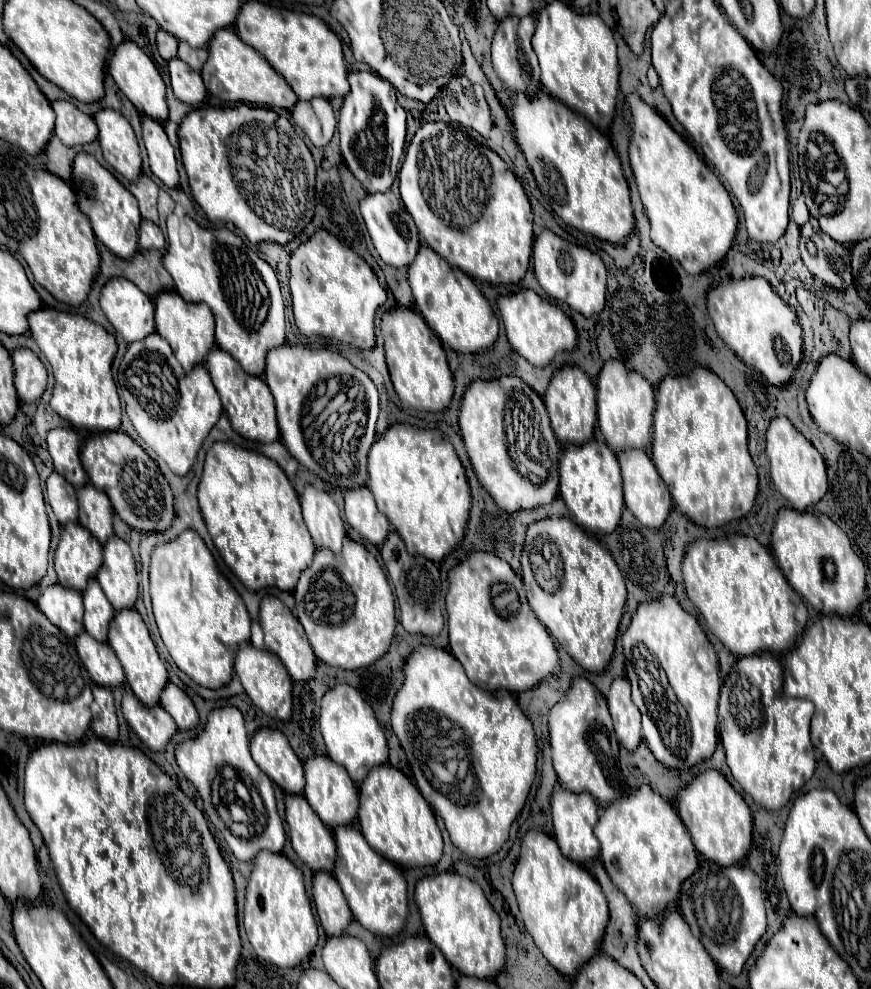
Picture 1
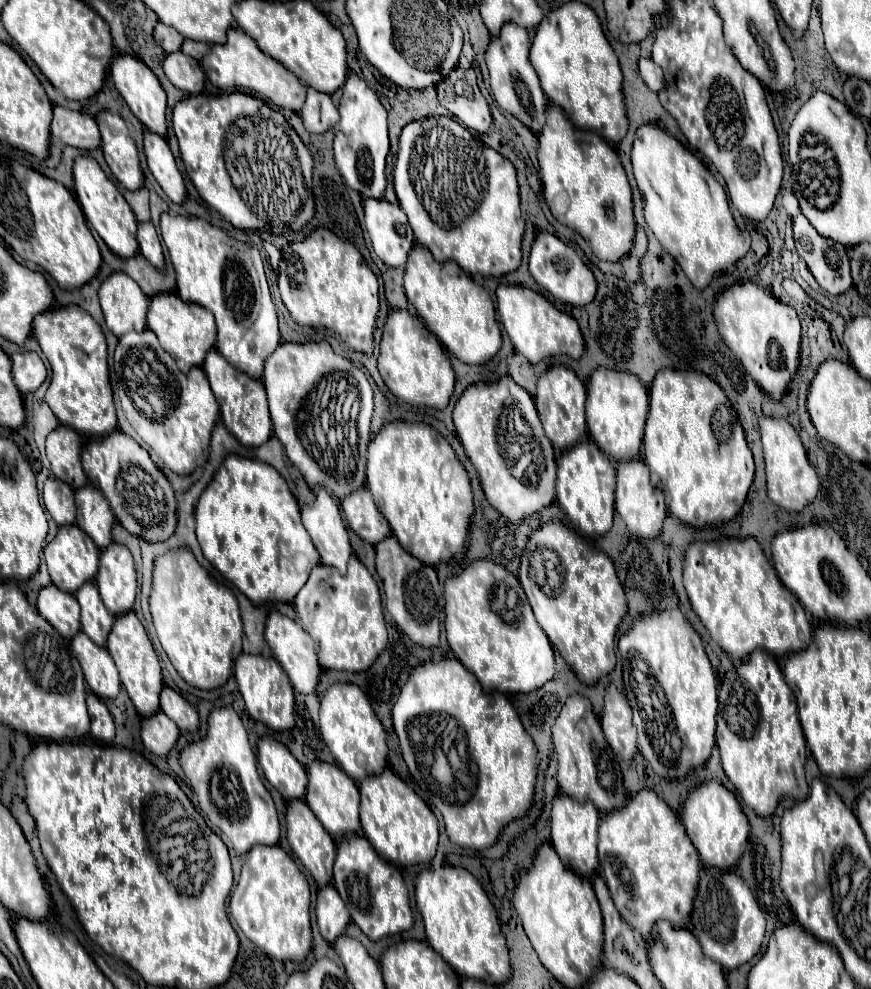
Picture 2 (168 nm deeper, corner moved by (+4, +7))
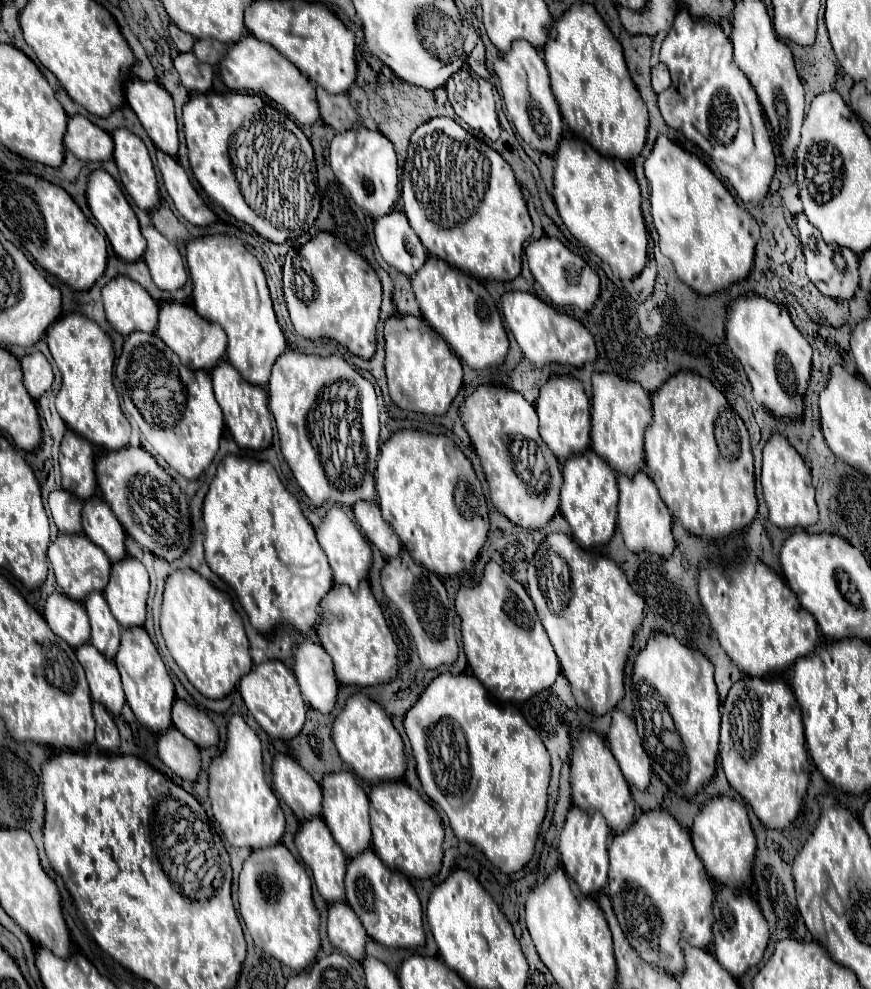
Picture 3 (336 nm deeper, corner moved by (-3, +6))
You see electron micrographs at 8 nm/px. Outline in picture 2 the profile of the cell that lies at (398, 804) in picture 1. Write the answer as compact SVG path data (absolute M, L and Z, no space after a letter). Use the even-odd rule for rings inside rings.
M391 768L381 774L367 776L359 784L361 790L361 830L369 844L395 866L413 866L433 860L439 840L439 824L431 808L409 788Z

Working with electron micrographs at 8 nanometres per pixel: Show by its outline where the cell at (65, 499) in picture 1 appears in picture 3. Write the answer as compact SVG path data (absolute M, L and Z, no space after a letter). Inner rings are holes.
M58 489L50 493L48 507L60 533L82 533L82 525L80 525L82 505L84 501L80 497L74 497L74 493L70 491Z

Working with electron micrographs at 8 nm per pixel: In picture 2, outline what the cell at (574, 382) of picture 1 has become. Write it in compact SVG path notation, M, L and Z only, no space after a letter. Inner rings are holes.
M551 366L545 374L541 374L541 378L537 382L535 406L539 410L543 430L547 432L547 438L553 442L555 448L567 450L573 446L573 442L577 442L581 436L587 434L585 398L587 398L587 390L571 368Z

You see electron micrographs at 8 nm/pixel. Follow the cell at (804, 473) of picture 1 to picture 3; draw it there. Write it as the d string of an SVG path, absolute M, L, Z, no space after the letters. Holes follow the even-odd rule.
M774 435L762 451L762 493L770 511L770 521L776 527L808 527L818 521L818 509L814 501L812 475L808 465L788 443L786 437Z

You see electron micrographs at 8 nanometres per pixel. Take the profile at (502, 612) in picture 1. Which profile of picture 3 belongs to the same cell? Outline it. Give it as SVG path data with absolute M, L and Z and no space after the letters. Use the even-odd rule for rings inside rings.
M494 561L486 565L484 577L474 587L462 587L456 595L462 619L462 643L474 677L494 699L528 701L550 687L560 675L560 663L546 637L526 589Z

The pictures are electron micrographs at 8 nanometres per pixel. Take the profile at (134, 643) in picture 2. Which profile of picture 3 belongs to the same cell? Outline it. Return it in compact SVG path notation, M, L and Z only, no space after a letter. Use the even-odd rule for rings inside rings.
M122 629L122 643L120 651L114 659L120 677L122 677L122 687L126 693L126 701L130 709L134 711L136 719L140 721L142 727L146 727L152 733L164 733L172 727L172 705L174 705L174 683L172 677L168 675L162 657L158 655L152 639L144 629Z

